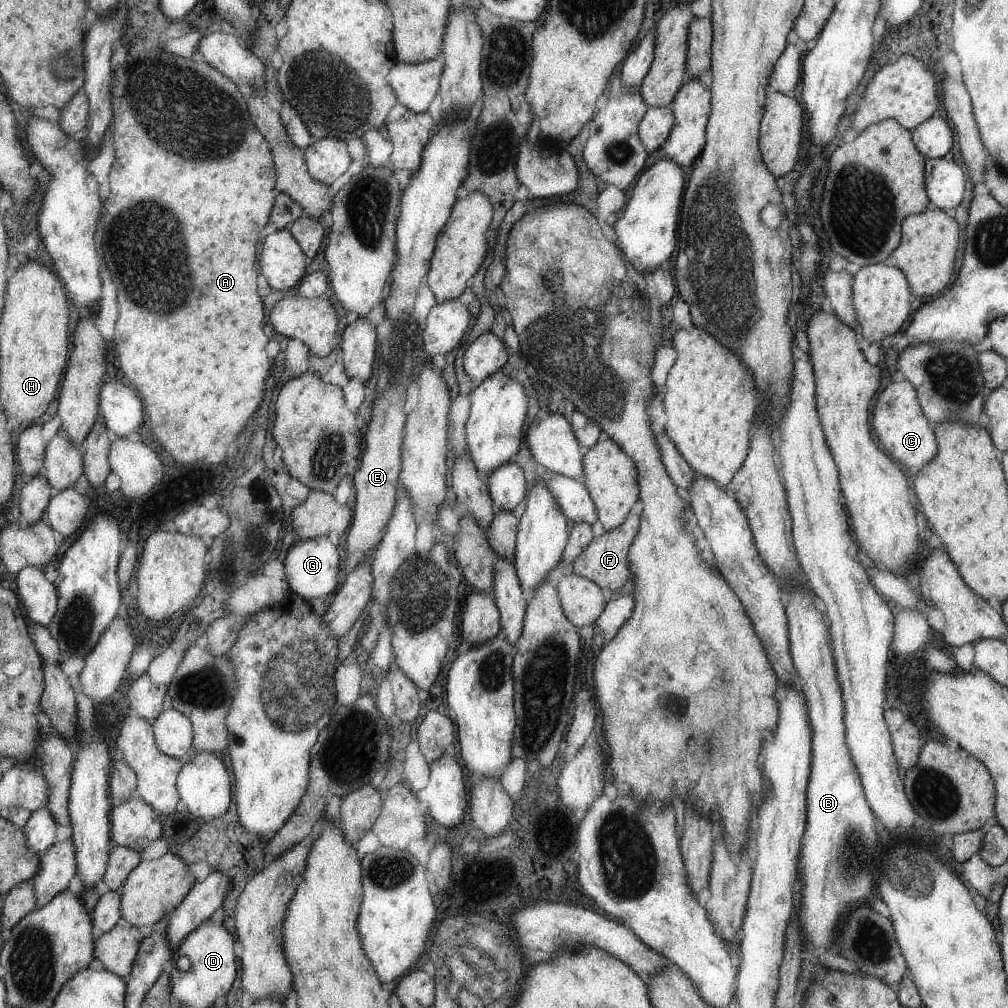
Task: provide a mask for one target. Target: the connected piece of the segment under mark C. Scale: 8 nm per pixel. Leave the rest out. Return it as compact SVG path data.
M906 379L888 384L876 398L876 414L872 414L872 428L876 430L876 436L880 438L884 450L887 450L896 462L903 463L908 468L922 469L936 456L936 438L932 424L919 402L916 386Z

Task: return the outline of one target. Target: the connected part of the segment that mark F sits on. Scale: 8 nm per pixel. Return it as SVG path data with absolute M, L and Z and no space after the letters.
M632 514L618 529L606 531L601 536L595 537L588 548L574 560L572 568L574 574L582 578L591 579L598 586L608 588L612 592L620 589L631 581L632 574L630 563L630 548L634 544L636 533L639 532L639 521L641 517Z

